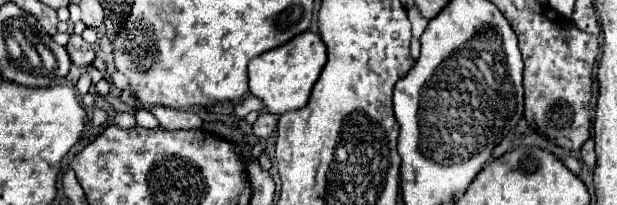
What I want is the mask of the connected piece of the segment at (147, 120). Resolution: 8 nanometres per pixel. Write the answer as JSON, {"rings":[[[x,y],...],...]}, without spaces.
{"rings":[[[146,108],[138,110],[134,116],[136,116],[136,124],[138,124],[138,126],[142,126],[142,128],[158,128],[156,118],[154,118]]]}

